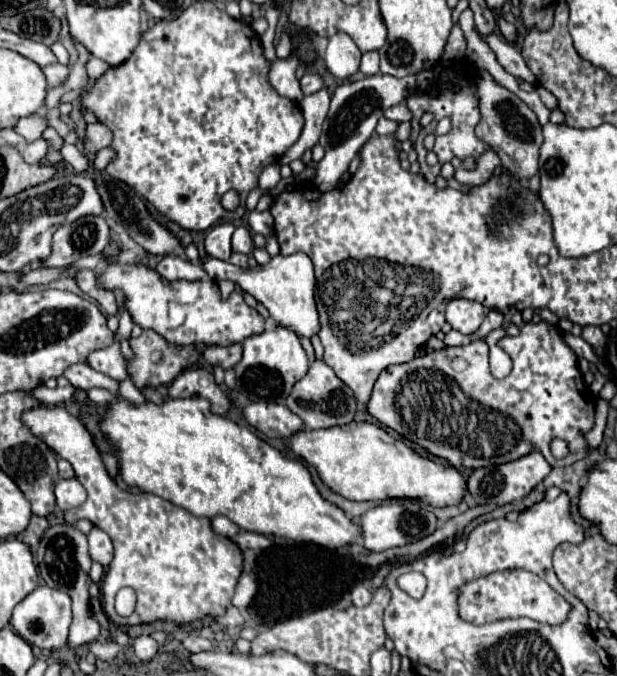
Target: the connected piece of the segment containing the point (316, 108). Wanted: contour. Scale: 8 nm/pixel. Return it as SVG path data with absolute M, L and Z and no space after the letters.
M324 88L312 96L302 98L300 110L304 116L304 128L302 128L298 142L289 148L284 158L280 158L280 164L290 164L292 160L300 158L304 150L312 149L318 144L324 118L328 114L328 102L330 102L330 94Z

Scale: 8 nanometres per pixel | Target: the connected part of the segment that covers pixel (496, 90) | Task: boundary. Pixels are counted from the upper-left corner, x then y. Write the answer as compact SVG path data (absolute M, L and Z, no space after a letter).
M478 70L474 80L474 96L480 106L480 122L476 126L476 136L486 138L488 146L496 150L502 164L518 178L532 178L538 172L538 156L542 146L542 126L536 114L510 90L500 86L486 70Z

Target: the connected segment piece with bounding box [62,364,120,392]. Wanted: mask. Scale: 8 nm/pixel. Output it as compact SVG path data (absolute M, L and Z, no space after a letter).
M72 364L72 366L68 366L68 368L64 370L62 376L64 376L72 386L84 388L84 390L100 386L100 388L106 388L106 390L110 390L110 392L118 392L118 386L120 386L118 382L112 382L112 378L108 378L106 374L100 374L100 372L92 370L88 364Z

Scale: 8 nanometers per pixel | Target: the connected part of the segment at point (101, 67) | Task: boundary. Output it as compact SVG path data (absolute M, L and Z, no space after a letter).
M90 58L88 60L88 64L86 64L86 70L88 70L88 76L90 76L90 80L98 80L106 70L110 68L110 64L106 64L104 60L100 60L100 58Z

